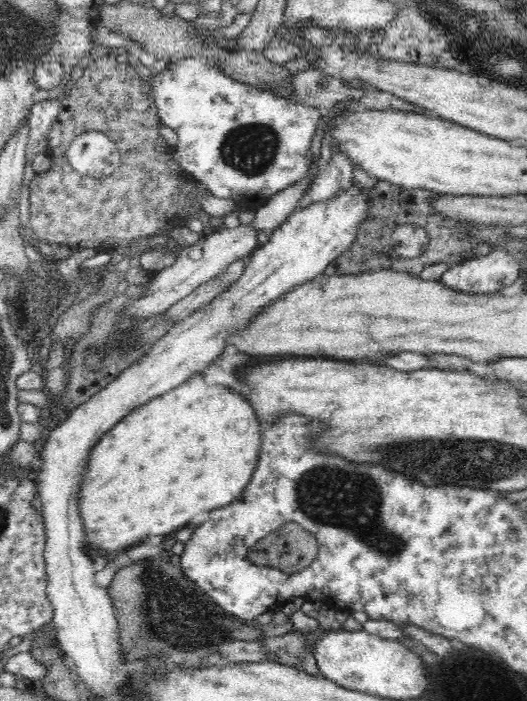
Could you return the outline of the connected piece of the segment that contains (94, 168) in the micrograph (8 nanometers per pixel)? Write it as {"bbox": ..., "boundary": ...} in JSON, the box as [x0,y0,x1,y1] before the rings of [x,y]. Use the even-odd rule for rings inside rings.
{"bbox":[64,130,121,177],"boundary":[[[88,130],[76,136],[64,156],[68,164],[84,177],[108,176],[121,163],[117,144],[106,133],[96,130]]]}

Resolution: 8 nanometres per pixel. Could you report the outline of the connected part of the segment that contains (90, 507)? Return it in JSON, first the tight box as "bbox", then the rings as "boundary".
{"bbox":[80,373,262,558],"boundary":[[[203,373],[190,376],[184,384],[131,410],[106,435],[102,436],[89,454],[88,470],[83,476],[84,484],[80,488],[80,516],[82,516],[82,521],[84,521],[85,543],[90,552],[98,551],[99,554],[108,558],[114,552],[123,552],[133,545],[141,543],[142,539],[148,538],[148,536],[162,536],[167,538],[188,525],[190,520],[196,518],[200,512],[212,512],[214,509],[233,503],[250,482],[254,474],[254,468],[258,464],[256,458],[260,454],[262,432],[260,432],[260,424],[258,424],[256,418],[253,406],[245,398],[240,398],[240,396],[232,394],[228,388],[222,385],[208,386],[204,382]]]}

